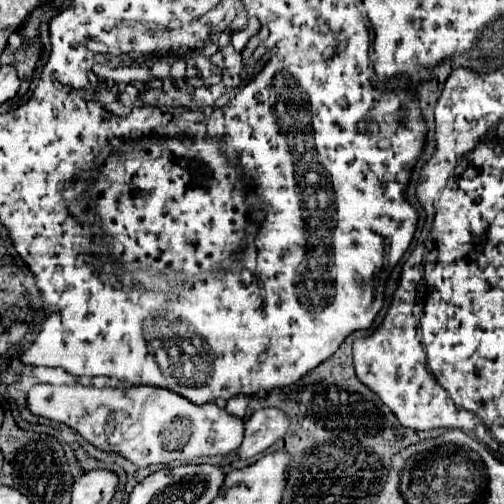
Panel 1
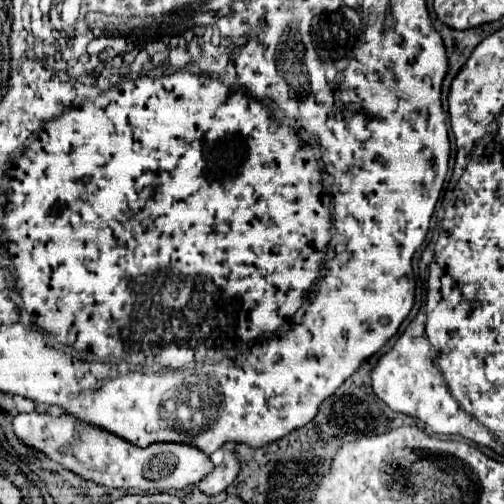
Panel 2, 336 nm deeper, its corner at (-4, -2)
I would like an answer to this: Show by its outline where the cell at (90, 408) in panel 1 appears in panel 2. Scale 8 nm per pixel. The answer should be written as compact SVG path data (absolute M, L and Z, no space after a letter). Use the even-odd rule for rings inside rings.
M36 412L18 414L12 422L12 430L24 446L46 454L50 460L62 464L76 476L106 488L140 490L142 494L180 490L198 484L212 470L210 458L190 444L152 444L148 448L136 448L106 430L80 424L72 416L56 418Z

